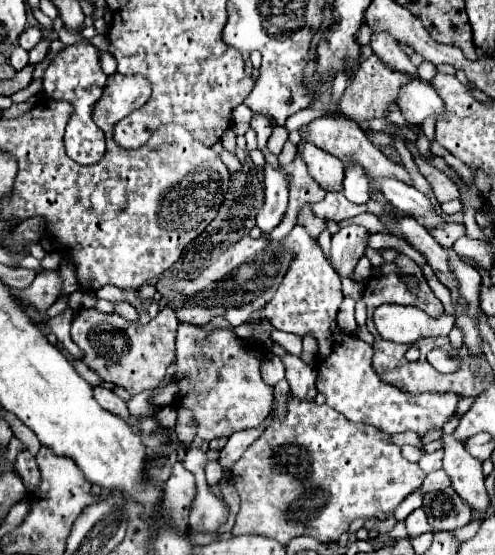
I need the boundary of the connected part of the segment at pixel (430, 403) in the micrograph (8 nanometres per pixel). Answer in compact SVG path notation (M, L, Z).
M296 225L290 235L280 241L282 249L292 253L290 267L284 275L282 285L276 289L270 303L264 307L264 317L280 329L294 335L314 335L318 341L318 379L316 387L324 393L326 403L340 411L350 421L374 425L380 431L392 433L406 433L414 431L424 437L430 429L442 429L446 421L456 411L458 395L456 393L422 393L410 395L404 393L384 381L372 369L372 345L364 343L356 335L346 335L336 325L336 313L344 299L342 285L338 273L330 267L324 251L318 247L310 235Z

